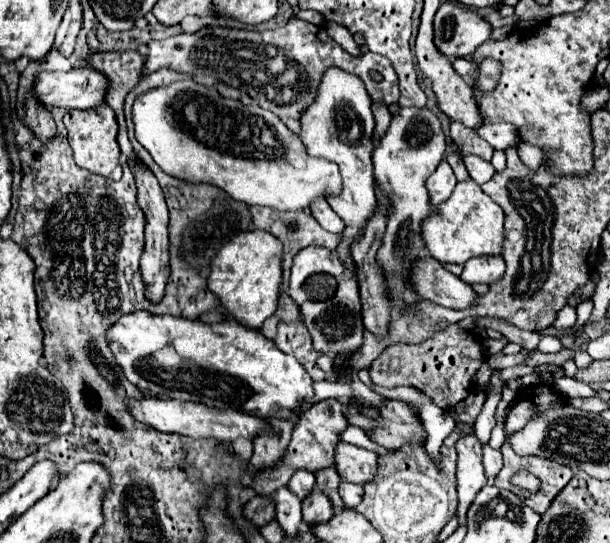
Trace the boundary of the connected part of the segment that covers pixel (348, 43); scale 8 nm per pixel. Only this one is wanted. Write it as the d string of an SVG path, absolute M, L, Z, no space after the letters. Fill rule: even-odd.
M326 22L326 32L328 32L338 44L342 44L346 52L350 52L350 54L360 54L358 44L356 44L354 38L352 38L352 32L350 32L344 24L338 24L338 22Z

